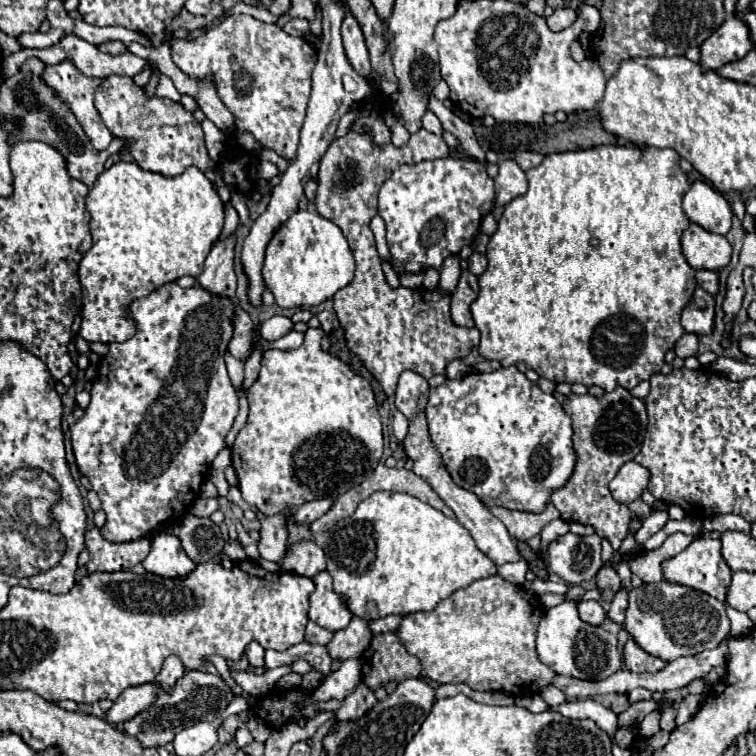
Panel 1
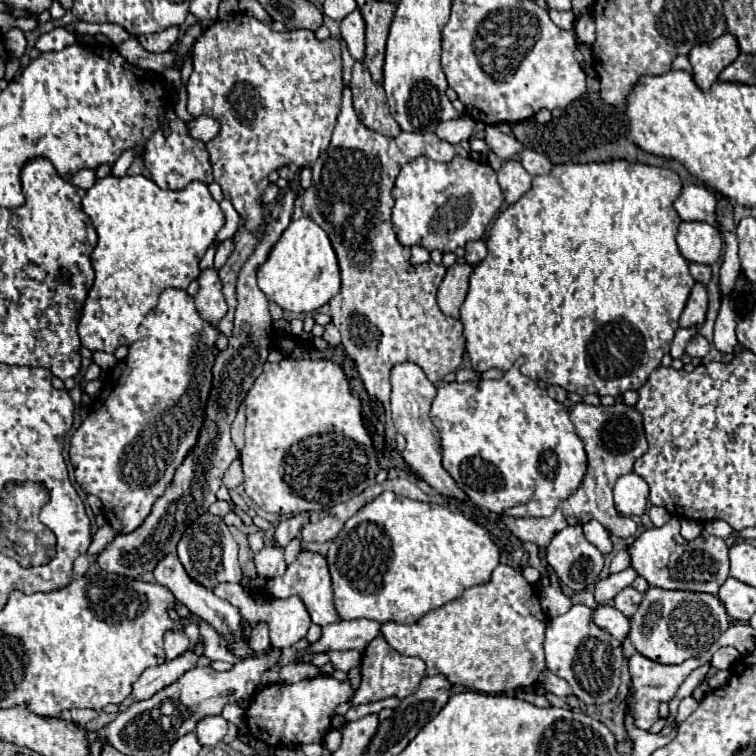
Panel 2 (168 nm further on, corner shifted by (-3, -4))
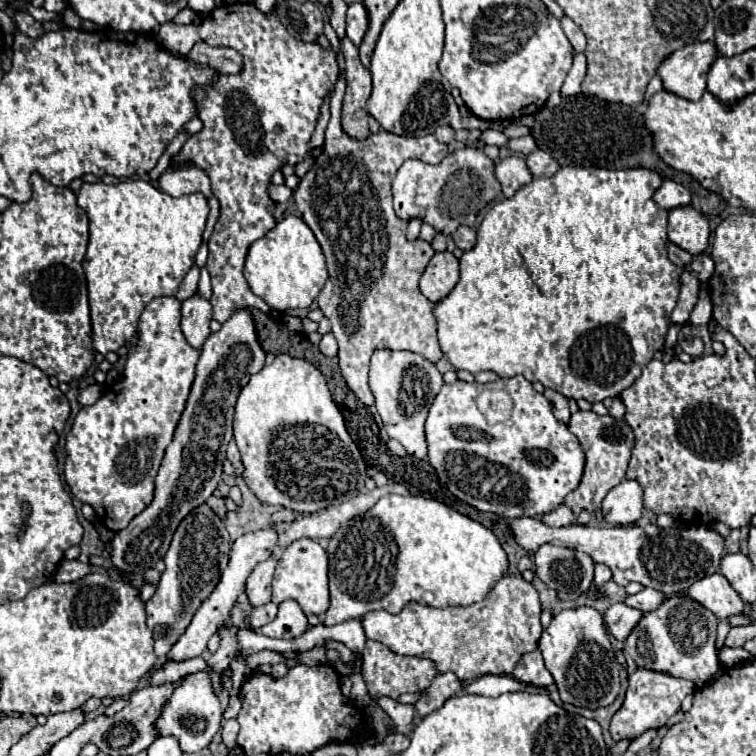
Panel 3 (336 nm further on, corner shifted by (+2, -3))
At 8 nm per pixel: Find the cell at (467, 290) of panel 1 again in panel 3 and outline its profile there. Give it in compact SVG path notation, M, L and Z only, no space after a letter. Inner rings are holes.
M448 251L436 253L428 263L426 273L420 279L420 291L432 303L438 303L454 291L454 285L458 283L458 279L460 279L458 259Z

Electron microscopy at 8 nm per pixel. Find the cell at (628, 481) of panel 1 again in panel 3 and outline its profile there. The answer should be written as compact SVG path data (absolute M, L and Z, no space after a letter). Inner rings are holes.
M624 479L620 485L610 489L602 503L604 519L612 525L636 523L642 515L642 509L642 487L632 479Z

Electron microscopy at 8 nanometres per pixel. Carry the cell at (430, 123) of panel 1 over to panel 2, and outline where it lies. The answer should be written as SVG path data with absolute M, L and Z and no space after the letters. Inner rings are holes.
M465 114L465 118L455 118L449 122L441 122L437 126L437 136L447 140L449 144L459 144L461 140L469 140L475 132L483 130L485 124L483 122L475 122L471 116Z

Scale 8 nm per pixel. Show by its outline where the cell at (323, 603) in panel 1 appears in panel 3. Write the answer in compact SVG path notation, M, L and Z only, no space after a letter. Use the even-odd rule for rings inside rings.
M298 539L280 553L280 561L272 579L272 601L278 605L286 599L298 601L302 611L322 617L330 605L328 599L328 555L312 539Z

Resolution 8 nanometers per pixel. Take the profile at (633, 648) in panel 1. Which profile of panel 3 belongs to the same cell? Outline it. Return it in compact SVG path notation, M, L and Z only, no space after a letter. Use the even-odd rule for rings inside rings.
M638 667L632 673L632 677L628 677L628 691L626 691L626 699L624 699L622 707L612 717L612 723L610 723L612 739L614 741L620 741L624 737L636 739L650 727L656 727L656 729L664 727L666 719L672 717L680 709L680 703L688 693L694 693L688 681L678 679L678 677L670 677L668 673Z

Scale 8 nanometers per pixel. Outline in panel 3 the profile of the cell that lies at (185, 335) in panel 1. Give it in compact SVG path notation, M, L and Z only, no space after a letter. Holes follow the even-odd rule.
M156 297L146 305L138 323L138 343L130 347L124 377L114 383L94 405L82 407L74 419L74 427L66 435L64 477L74 497L94 507L98 519L110 531L122 531L152 501L152 483L162 463L164 451L174 437L174 429L186 407L190 387L196 377L200 351L194 349L180 329L182 303L176 297Z

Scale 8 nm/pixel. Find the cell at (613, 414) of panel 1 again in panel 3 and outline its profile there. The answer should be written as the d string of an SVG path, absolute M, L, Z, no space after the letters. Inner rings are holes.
M576 411L572 413L570 421L568 421L568 429L578 437L584 453L586 453L586 467L584 467L584 475L582 481L578 485L578 489L574 489L568 497L566 497L566 505L570 505L574 515L580 515L580 511L588 511L588 513L596 513L602 507L602 499L604 495L616 487L620 481L624 481L626 477L626 467L628 461L632 457L632 449L636 443L634 431L630 429L630 425L626 425L624 419L614 419L612 415L596 415L594 411Z

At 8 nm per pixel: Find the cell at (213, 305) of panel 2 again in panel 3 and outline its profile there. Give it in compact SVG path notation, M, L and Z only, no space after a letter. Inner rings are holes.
M192 295L182 303L182 333L188 343L196 349L202 347L206 337L210 335L212 321L212 305L202 295Z

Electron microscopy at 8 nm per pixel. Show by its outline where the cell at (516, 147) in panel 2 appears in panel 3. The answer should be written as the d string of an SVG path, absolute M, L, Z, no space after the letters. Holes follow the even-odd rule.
M526 135L526 137L518 137L518 139L508 139L508 143L504 147L508 151L520 153L520 155L530 155L536 149L536 143L534 143L534 139L530 135Z

